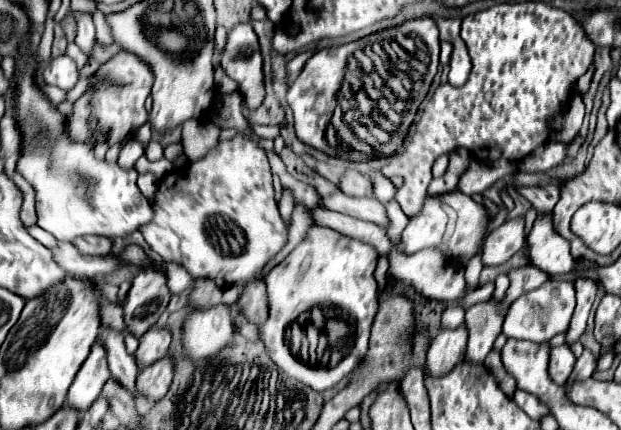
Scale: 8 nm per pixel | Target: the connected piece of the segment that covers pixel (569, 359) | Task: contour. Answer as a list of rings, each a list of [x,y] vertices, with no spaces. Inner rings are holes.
[[[563,344],[551,348],[551,360],[549,360],[549,378],[555,380],[555,384],[563,386],[567,378],[571,376],[571,370],[575,366],[573,352]]]

